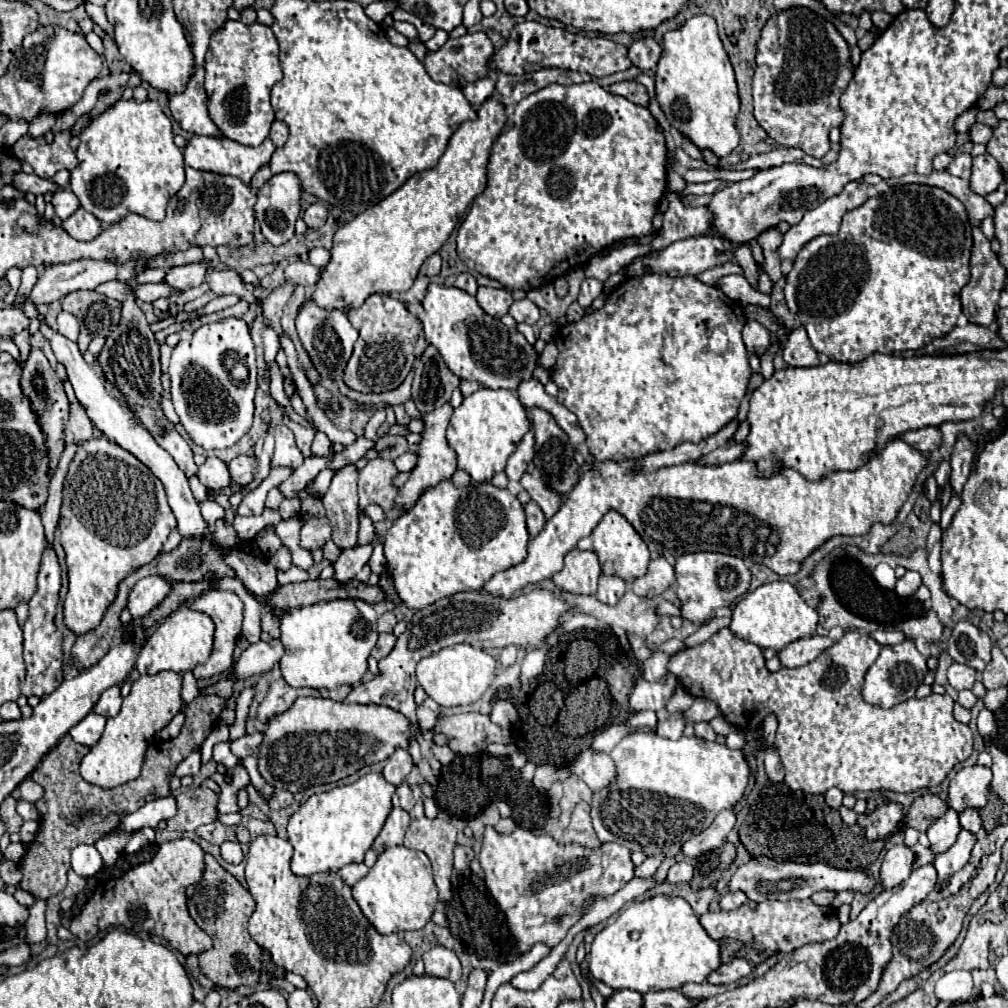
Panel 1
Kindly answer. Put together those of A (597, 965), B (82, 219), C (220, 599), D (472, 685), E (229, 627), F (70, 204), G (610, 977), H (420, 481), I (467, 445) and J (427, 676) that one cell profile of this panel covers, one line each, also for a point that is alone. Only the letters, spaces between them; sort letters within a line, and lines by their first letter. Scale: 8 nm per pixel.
A G
B
C E
D J
F
H
I

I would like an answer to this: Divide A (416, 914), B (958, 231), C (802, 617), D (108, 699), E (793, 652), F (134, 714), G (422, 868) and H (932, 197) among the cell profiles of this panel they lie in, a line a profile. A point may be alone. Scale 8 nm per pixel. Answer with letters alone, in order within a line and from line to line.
A G
B H
C
D
E
F

